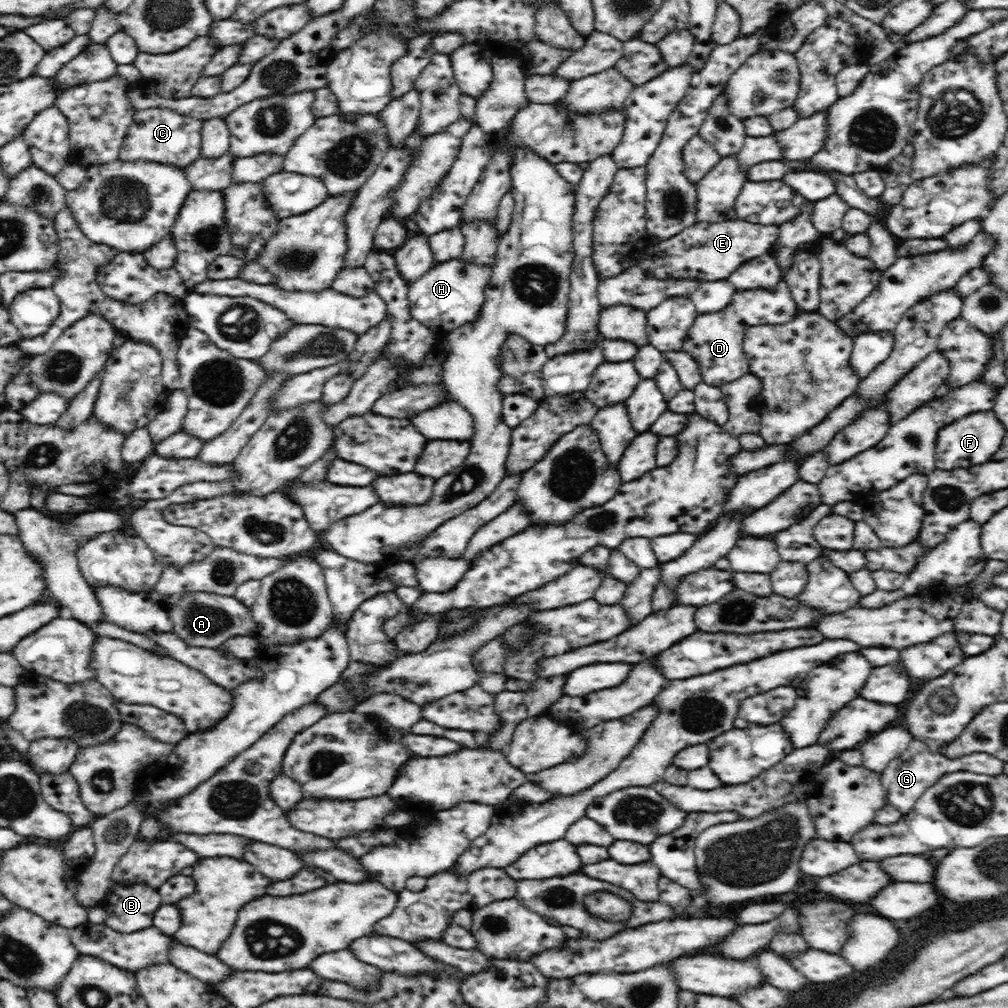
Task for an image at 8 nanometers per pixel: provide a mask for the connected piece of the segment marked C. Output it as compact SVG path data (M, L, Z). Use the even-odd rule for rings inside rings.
M149 108L135 112L135 123L127 130L120 147L119 160L147 160L160 164L176 164L186 168L202 156L201 132L204 120L178 114L169 108Z

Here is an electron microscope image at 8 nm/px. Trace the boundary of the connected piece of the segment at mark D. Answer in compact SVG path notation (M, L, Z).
M782 279L772 289L737 291L728 308L711 315L698 315L688 328L683 352L690 353L698 362L702 380L710 386L722 386L750 374L750 365L743 350L744 335L751 327L766 324L786 324L800 314L786 281Z

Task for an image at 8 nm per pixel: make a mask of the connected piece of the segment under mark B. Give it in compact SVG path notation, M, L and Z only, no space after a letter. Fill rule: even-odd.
M116 881L99 903L105 910L105 924L116 932L124 933L150 928L154 912L163 905L158 892L143 882L123 884Z

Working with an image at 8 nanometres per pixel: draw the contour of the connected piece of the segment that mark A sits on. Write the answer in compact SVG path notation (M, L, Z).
M197 592L196 594L182 595L175 605L168 609L168 616L173 624L173 631L186 643L196 647L211 648L221 646L225 640L234 636L255 636L258 624L252 618L251 609L239 601L235 596L222 596L211 592Z

